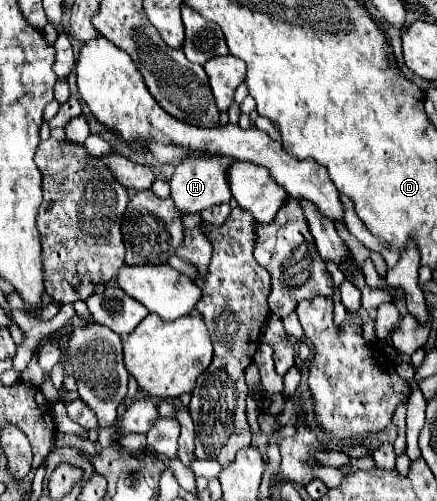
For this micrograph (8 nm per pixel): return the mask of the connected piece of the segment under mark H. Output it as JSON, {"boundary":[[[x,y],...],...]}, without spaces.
{"boundary":[[[187,158],[183,160],[171,178],[171,200],[175,202],[175,210],[181,214],[203,212],[205,208],[225,204],[231,200],[231,190],[227,186],[227,166],[231,166],[233,158]]]}

